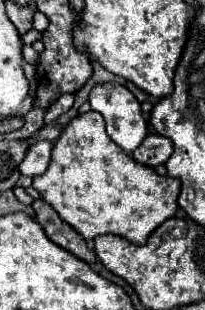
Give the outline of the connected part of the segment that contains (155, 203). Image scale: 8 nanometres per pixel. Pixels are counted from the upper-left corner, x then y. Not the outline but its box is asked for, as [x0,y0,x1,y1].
[32,111,180,245]

